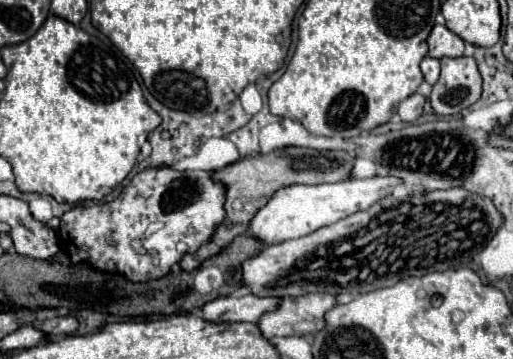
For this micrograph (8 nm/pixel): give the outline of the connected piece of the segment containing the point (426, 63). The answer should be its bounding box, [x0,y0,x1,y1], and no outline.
[421,57,439,85]

